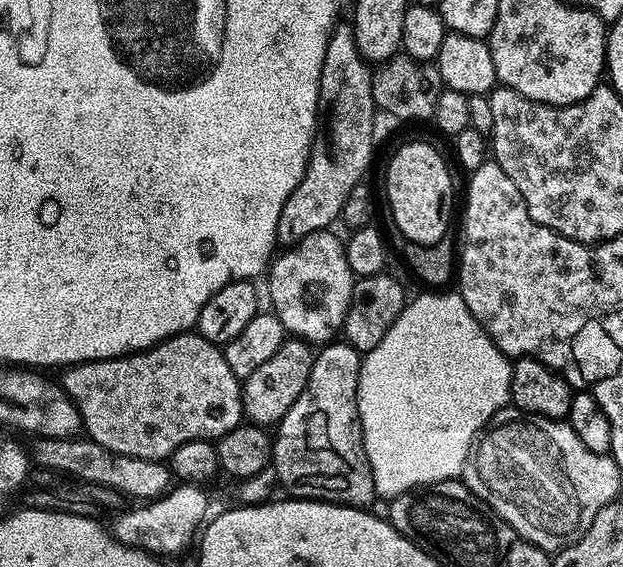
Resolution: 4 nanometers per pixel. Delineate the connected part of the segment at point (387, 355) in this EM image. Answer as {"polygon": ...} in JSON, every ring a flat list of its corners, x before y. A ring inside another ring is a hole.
{"polygon":[[423,292,415,299,404,305,403,311,393,320,393,328,385,332,381,344,377,348,366,351,362,355,363,363,357,380,357,408,359,409,359,423,363,429,363,447,373,472,373,484,376,495,380,499,390,500,406,490,418,490,421,486,431,486,434,482,450,482,458,479,465,468,465,460,469,456,475,439,479,437,488,420,497,411,504,409,511,402,511,368,512,359,503,354,493,344,493,340,483,331,482,324,469,312,465,300,458,292]]}

